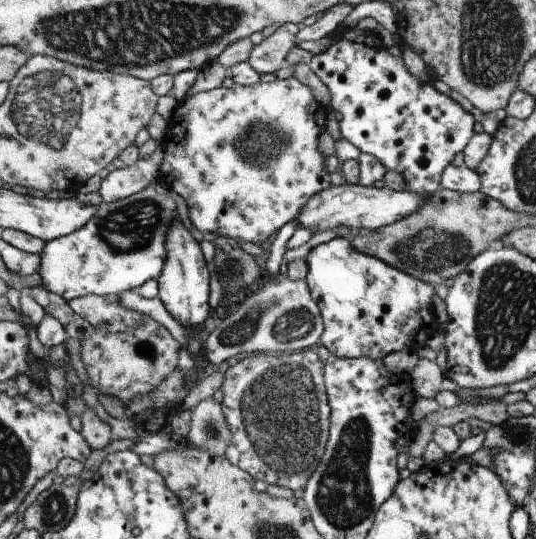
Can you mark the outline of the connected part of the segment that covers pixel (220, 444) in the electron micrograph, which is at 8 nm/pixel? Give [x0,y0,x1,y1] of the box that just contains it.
[186,396,233,457]

